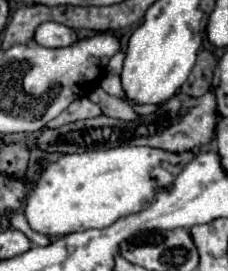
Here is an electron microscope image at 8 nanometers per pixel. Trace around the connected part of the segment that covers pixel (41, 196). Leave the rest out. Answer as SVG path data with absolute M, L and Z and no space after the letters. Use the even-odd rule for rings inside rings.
M114 147L108 151L62 155L42 171L30 189L24 207L26 221L36 233L52 239L74 231L108 227L116 219L144 209L156 189L170 185L192 159L194 155L188 151L174 155L150 147Z

